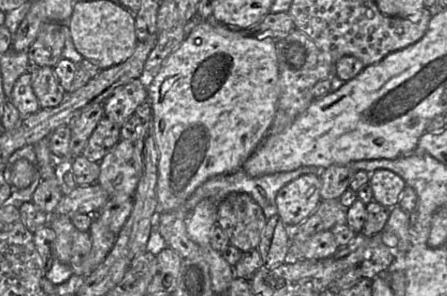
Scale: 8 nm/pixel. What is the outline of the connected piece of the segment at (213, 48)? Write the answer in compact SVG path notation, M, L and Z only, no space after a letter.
M198 21L180 46L164 60L147 86L158 150L159 232L167 246L183 259L201 254L200 247L187 234L184 203L208 179L241 169L268 135L277 109L278 78L276 40L257 39L247 31L234 30L220 23Z

